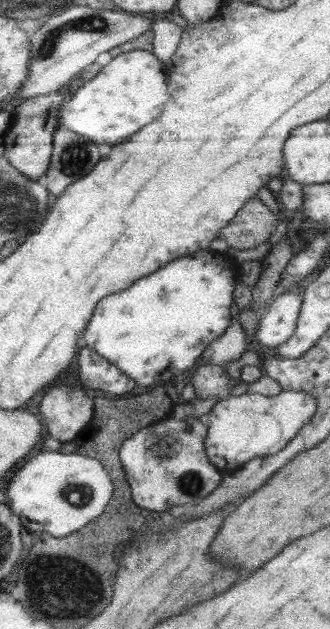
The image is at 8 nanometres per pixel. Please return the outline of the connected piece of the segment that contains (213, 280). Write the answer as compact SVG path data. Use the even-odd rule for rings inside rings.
M210 248L176 258L133 282L130 288L100 299L92 311L90 322L84 327L81 343L96 350L128 377L136 380L136 384L164 385L185 370L198 366L205 345L224 334L232 319L230 308L234 301L235 284L240 280L240 271L238 262Z

